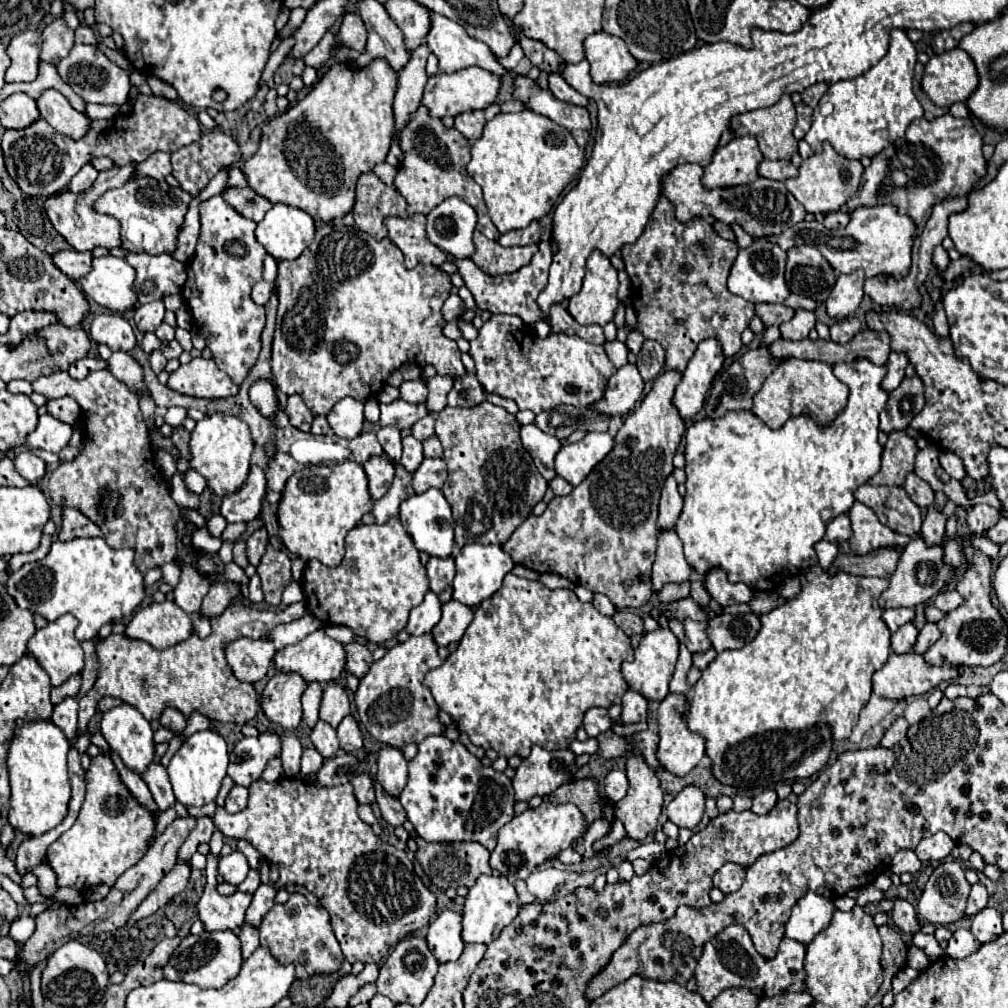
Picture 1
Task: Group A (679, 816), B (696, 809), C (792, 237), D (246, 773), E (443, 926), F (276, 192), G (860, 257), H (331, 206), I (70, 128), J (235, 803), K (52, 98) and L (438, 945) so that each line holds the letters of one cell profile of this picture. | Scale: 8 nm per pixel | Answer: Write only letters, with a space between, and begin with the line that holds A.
A B
C G
D
E L
F H
I K
J

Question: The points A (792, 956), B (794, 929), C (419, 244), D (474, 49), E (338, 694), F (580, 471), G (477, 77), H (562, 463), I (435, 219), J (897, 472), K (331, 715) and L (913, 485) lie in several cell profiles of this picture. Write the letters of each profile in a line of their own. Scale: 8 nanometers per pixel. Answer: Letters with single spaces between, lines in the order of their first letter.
A
B
C
D
E K
F H
G
I
J
L

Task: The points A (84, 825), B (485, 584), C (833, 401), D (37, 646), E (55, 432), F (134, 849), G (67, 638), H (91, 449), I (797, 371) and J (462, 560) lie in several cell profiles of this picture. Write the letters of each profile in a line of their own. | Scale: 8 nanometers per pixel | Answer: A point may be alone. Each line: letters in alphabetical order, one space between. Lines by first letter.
A F
B J
C I
D G
E
H

